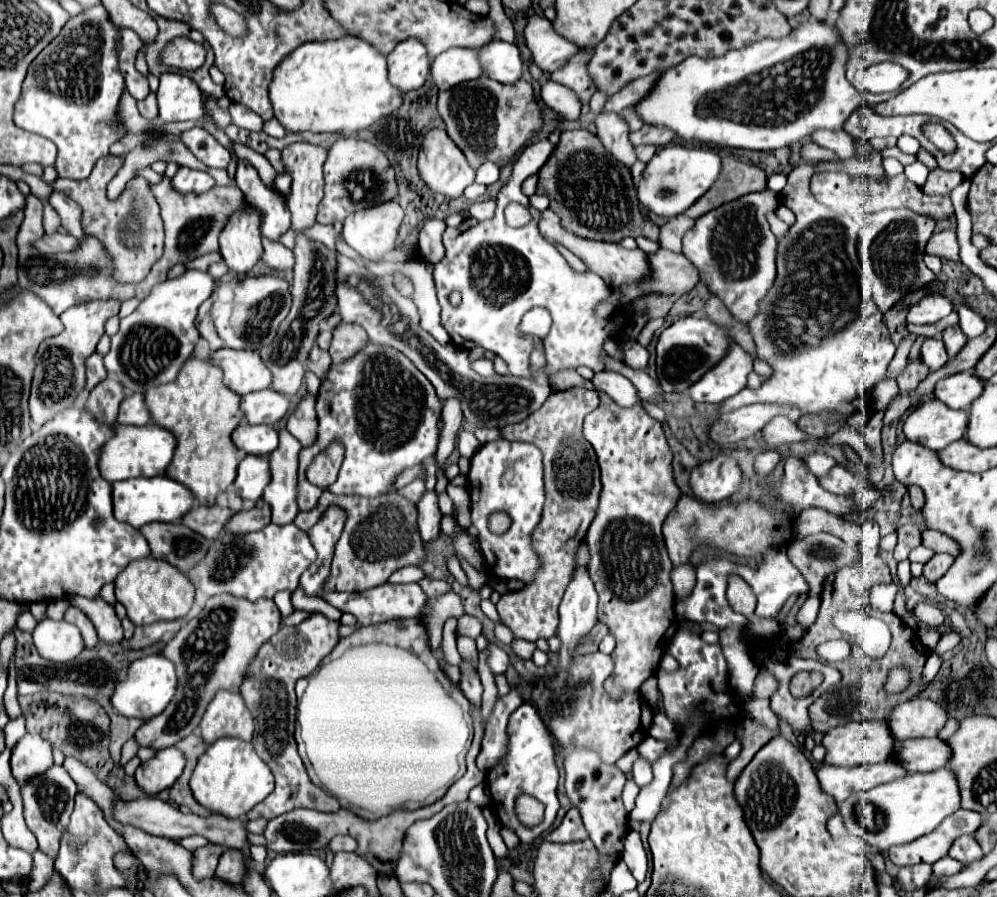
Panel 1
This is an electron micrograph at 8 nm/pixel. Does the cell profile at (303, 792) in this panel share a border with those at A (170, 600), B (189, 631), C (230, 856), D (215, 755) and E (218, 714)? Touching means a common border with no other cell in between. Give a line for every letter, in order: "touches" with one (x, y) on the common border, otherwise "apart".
A: apart
B: touches (252, 661)
C: apart
D: touches (270, 771)
E: touches (250, 713)

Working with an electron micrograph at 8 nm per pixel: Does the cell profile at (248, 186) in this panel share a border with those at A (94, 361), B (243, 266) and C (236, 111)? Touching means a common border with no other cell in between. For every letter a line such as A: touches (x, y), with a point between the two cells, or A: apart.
A: apart
B: touches (259, 218)
C: apart

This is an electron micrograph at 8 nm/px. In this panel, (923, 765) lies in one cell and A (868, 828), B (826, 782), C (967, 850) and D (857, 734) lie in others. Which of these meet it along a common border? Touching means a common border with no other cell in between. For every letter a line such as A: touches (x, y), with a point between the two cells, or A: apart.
A: touches (928, 771)
B: touches (902, 764)
C: apart
D: touches (894, 749)

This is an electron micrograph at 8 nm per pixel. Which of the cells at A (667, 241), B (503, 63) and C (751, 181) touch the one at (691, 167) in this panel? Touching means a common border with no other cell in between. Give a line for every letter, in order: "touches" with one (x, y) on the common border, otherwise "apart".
A: touches (674, 216)
B: apart
C: touches (710, 188)

